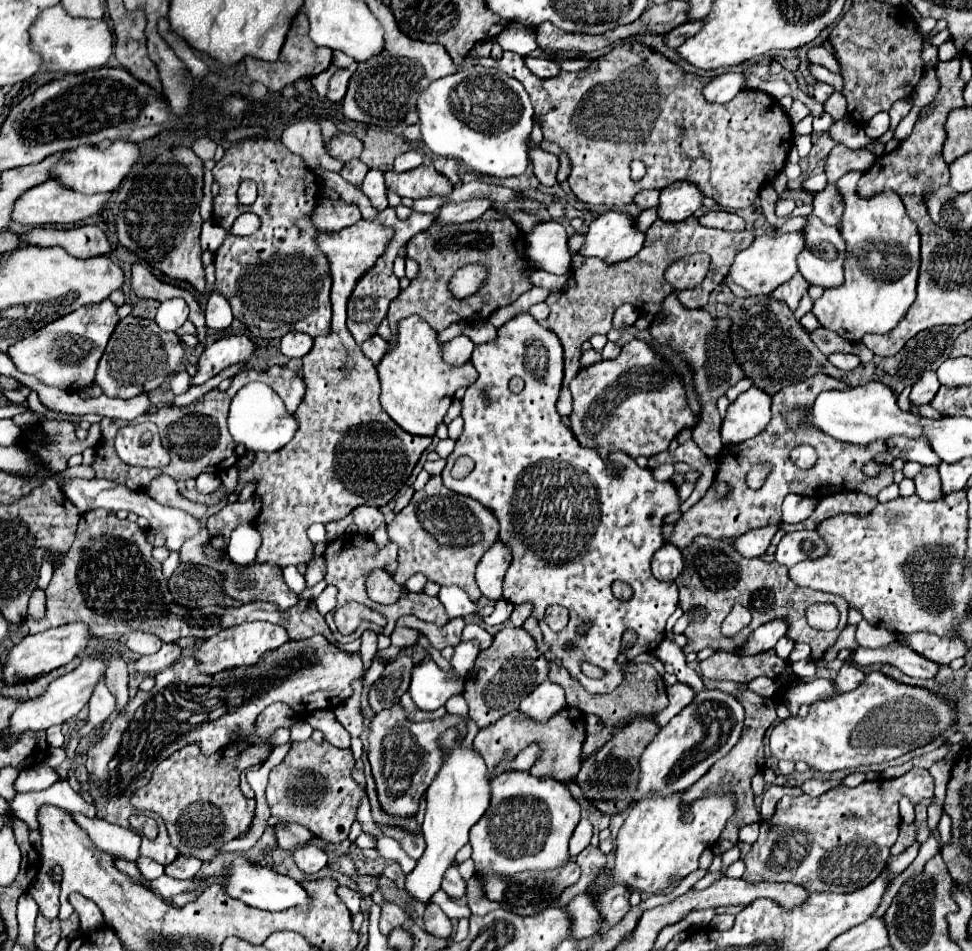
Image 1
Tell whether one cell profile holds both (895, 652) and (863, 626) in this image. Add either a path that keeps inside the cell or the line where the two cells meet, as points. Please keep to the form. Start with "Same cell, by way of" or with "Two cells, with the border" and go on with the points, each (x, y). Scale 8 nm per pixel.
Two cells, with the border (859, 647), (872, 649), (882, 648), (883, 646), (886, 646), (886, 643), (894, 642), (896, 639)

